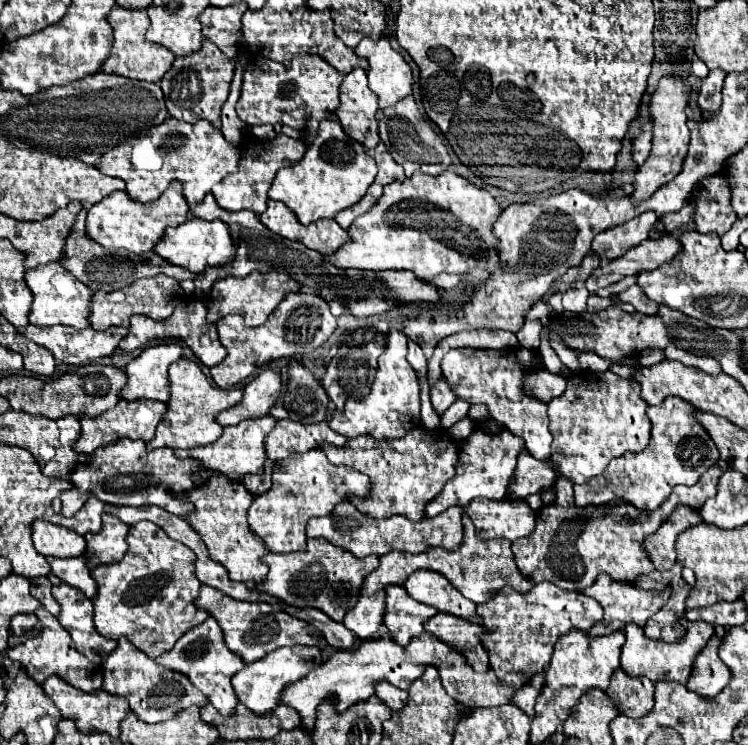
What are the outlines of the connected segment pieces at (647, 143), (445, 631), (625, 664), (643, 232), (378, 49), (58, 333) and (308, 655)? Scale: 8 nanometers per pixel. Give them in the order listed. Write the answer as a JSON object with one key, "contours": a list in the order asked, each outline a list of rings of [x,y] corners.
{"contours":[[[[645,130],[639,138],[635,138],[633,142],[633,160],[637,166],[641,166],[647,156],[649,156],[649,150],[651,150],[651,132]]],[[[439,612],[437,616],[429,618],[425,624],[425,630],[435,634],[447,644],[457,646],[467,658],[473,668],[489,668],[489,652],[481,642],[481,636],[485,636],[485,628],[471,624],[469,620],[461,620],[453,614]]],[[[681,614],[679,620],[681,620],[685,632],[681,634],[681,638],[677,642],[653,640],[643,632],[641,626],[637,626],[633,622],[627,624],[623,628],[627,640],[625,640],[625,646],[621,648],[621,668],[623,668],[623,672],[629,674],[629,676],[647,676],[653,682],[657,682],[657,680],[673,680],[673,682],[679,682],[679,684],[687,684],[697,652],[701,648],[705,648],[705,644],[715,634],[715,630],[713,630],[711,624],[705,624],[705,622],[689,622],[685,618],[685,614]]],[[[643,212],[641,216],[635,216],[623,224],[617,224],[615,228],[607,228],[601,234],[597,234],[593,238],[591,248],[593,252],[597,252],[597,256],[605,256],[609,260],[623,256],[629,248],[633,248],[649,236],[655,222],[657,214]]],[[[367,40],[365,44],[359,44],[357,48],[359,56],[365,56],[369,62],[369,88],[379,96],[379,108],[385,110],[389,106],[395,106],[399,100],[411,94],[411,66],[405,62],[405,58],[393,50],[389,44],[375,44]]],[[[27,326],[27,328],[17,328],[23,336],[27,336],[29,340],[33,340],[35,344],[45,346],[47,350],[51,350],[51,354],[55,356],[55,360],[65,362],[65,364],[93,364],[99,358],[107,358],[111,356],[121,340],[123,340],[123,328],[119,326],[111,326],[107,330],[93,330],[93,328],[85,328],[85,330],[73,330],[69,326],[49,326],[49,328],[37,328],[37,326]]],[[[317,646],[277,648],[277,652],[269,652],[269,656],[263,656],[237,672],[237,676],[233,676],[233,688],[241,704],[257,714],[265,714],[281,704],[281,694],[289,684],[305,678],[317,664],[321,664],[321,650]]]]}

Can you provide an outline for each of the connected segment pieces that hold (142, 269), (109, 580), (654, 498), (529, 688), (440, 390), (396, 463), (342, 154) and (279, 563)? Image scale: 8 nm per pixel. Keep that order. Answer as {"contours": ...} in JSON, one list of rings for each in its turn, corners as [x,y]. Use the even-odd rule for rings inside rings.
{"contours":[[[[81,212],[81,216],[77,216],[77,224],[73,226],[73,232],[69,234],[69,240],[65,244],[65,260],[61,260],[61,264],[65,264],[65,268],[69,268],[69,272],[81,280],[83,284],[89,284],[89,288],[97,290],[105,290],[105,292],[113,292],[113,290],[121,290],[129,284],[133,284],[139,278],[147,278],[147,276],[155,276],[155,274],[167,274],[173,276],[177,280],[187,280],[189,276],[197,278],[203,274],[193,274],[185,268],[179,268],[171,262],[167,262],[165,258],[157,256],[155,252],[145,252],[143,256],[135,256],[133,252],[125,252],[125,250],[109,250],[109,248],[101,248],[101,244],[97,244],[95,240],[89,238],[87,230],[85,230],[85,212]]],[[[139,522],[129,528],[127,534],[129,550],[127,554],[113,564],[103,564],[97,570],[93,570],[93,578],[97,580],[99,594],[95,604],[95,628],[107,638],[129,638],[139,650],[143,650],[151,658],[159,658],[161,654],[169,652],[175,642],[187,632],[189,628],[205,622],[209,618],[209,612],[195,606],[195,598],[199,596],[201,582],[197,580],[193,568],[195,568],[195,552],[187,548],[185,544],[171,540],[157,524],[153,522]]],[[[667,396],[661,404],[649,406],[647,416],[653,424],[651,428],[651,442],[645,450],[615,458],[603,476],[593,478],[587,484],[575,484],[575,504],[589,506],[589,504],[607,504],[613,500],[627,500],[629,504],[655,510],[659,508],[671,494],[677,484],[693,486],[705,470],[709,470],[719,460],[719,450],[713,444],[707,430],[701,422],[695,420],[693,404],[681,400],[679,396]],[[589,486],[597,494],[589,494]]],[[[539,672],[533,676],[533,680],[529,680],[529,684],[525,684],[525,688],[521,688],[521,692],[517,692],[517,696],[513,696],[513,702],[521,704],[521,708],[529,712],[529,718],[535,716],[535,700],[539,698],[543,686],[545,686],[545,672]]],[[[439,382],[431,388],[431,402],[437,414],[443,414],[457,398],[453,396],[453,392],[449,390],[449,386],[445,382]]],[[[423,426],[413,428],[403,438],[373,440],[371,436],[359,436],[349,440],[343,448],[321,444],[331,464],[349,466],[371,478],[369,500],[351,500],[357,510],[371,518],[389,518],[403,514],[409,520],[423,520],[425,506],[441,492],[445,482],[455,475],[458,462],[457,444],[445,430],[427,430]]],[[[323,120],[319,134],[307,148],[305,156],[293,168],[281,168],[271,184],[269,198],[289,206],[303,222],[315,222],[319,218],[335,218],[337,212],[359,202],[377,174],[373,156],[367,154],[363,144],[349,140],[339,122]]],[[[309,538],[307,550],[303,552],[289,552],[289,554],[267,554],[265,564],[269,566],[269,574],[265,582],[257,584],[257,590],[269,592],[285,604],[293,604],[295,608],[321,608],[329,618],[341,622],[347,610],[351,610],[363,590],[365,578],[379,566],[377,556],[355,558],[351,552],[329,544],[325,538]]]]}

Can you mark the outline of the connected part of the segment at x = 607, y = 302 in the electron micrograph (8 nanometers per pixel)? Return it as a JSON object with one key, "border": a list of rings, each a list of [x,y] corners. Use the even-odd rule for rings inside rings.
{"border":[[[591,295],[587,300],[587,311],[589,313],[597,313],[612,305],[611,298],[602,298],[597,295]]]}

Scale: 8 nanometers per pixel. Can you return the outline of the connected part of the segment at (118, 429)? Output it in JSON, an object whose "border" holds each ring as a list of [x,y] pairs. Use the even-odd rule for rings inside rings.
{"border":[[[119,400],[117,406],[111,412],[105,412],[105,414],[97,416],[97,418],[79,416],[81,418],[81,436],[79,436],[79,440],[77,440],[77,444],[73,448],[75,448],[75,452],[91,454],[99,446],[111,444],[113,440],[117,440],[121,436],[131,438],[131,440],[145,440],[145,442],[149,442],[155,436],[155,428],[161,422],[165,412],[167,412],[167,404],[165,402],[155,402],[155,400]]]}

